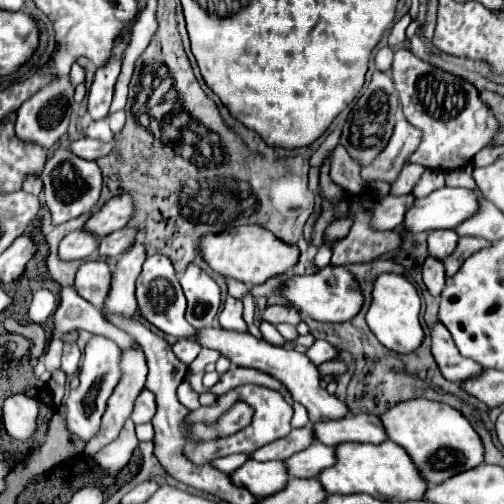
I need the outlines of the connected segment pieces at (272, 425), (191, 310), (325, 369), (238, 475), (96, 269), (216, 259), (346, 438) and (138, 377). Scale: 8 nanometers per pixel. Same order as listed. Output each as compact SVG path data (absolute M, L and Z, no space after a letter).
M238 386L234 390L230 390L228 394L220 396L218 398L218 404L216 406L210 406L210 408L198 408L194 412L190 412L188 416L188 422L202 422L206 425L214 424L218 418L226 412L229 407L236 402L246 402L248 406L254 408L254 416L252 416L252 422L242 428L240 432L228 436L228 438L218 438L214 442L204 442L204 444L192 444L186 446L186 456L192 458L196 464L204 464L204 462L210 462L214 458L220 458L220 456L230 456L230 454L238 454L238 452L244 452L244 454L252 454L256 448L262 448L264 444L270 444L272 440L280 440L282 436L288 436L288 432L292 430L290 426L290 420L292 420L292 406L284 402L282 394L276 392L276 390L270 390L270 388L262 388L262 386Z
M188 264L188 268L180 276L180 284L188 300L186 320L194 328L210 328L222 304L218 282L196 264Z
M338 358L328 360L328 362L324 362L324 364L318 366L320 376L340 376L340 374L346 374L346 370L348 370L348 364L342 362L342 360L338 360Z
M248 460L242 468L238 468L234 474L230 474L232 482L236 486L242 486L250 490L254 496L270 496L276 490L284 488L288 484L288 468L284 468L282 462L256 462Z
M88 260L80 266L76 274L76 288L82 298L86 298L96 308L104 308L108 288L112 282L112 268L106 260Z
M238 226L222 232L220 236L208 234L200 240L200 252L214 272L252 286L264 284L268 278L282 276L286 270L294 268L300 258L300 250L296 244L288 244L260 226Z
M348 414L344 420L330 420L324 424L314 424L318 442L326 446L338 446L344 442L370 442L382 444L388 440L384 424L376 414Z
M124 350L122 356L122 380L116 386L112 398L108 400L108 408L102 416L102 424L100 424L100 432L86 444L86 454L94 456L98 450L102 450L108 442L112 442L124 422L130 418L132 408L134 408L134 400L136 396L142 392L144 384L146 384L146 358L142 354L142 350Z

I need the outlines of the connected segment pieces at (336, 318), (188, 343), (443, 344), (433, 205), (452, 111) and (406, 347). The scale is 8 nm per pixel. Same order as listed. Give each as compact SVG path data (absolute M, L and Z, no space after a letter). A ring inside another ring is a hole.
M326 266L314 274L294 276L280 292L290 304L298 306L306 316L320 322L348 322L352 320L364 304L362 290L356 284L356 278L346 266Z
M180 338L180 340L172 346L172 350L174 350L174 354L176 354L184 364L190 364L190 362L198 356L198 352L202 350L202 346L196 344L196 340L192 340L192 338Z
M436 324L432 328L432 354L440 366L440 372L450 382L466 382L470 378L482 376L484 368L474 360L460 356L450 332L444 324Z
M440 188L434 190L432 194L428 194L426 198L418 198L416 204L406 212L406 220L404 226L412 232L430 232L430 230L438 230L438 228L456 228L460 226L464 220L472 218L478 212L480 200L478 200L478 192L476 190L468 190L468 188Z
M400 48L394 54L392 78L406 120L422 130L422 144L412 154L410 162L424 164L432 170L462 168L496 138L500 122L494 110L482 102L472 82L434 68L408 48Z
M380 274L374 282L374 292L372 292L372 306L366 314L366 322L370 330L376 334L380 344L384 344L388 350L398 352L398 354L408 354L420 348L424 340L424 330L420 324L420 296L416 288L398 274Z

